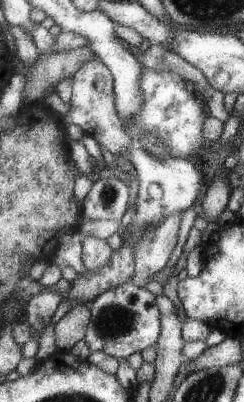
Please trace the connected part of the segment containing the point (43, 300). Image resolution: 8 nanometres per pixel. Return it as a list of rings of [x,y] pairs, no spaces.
[[[41,290],[32,298],[26,300],[26,323],[28,323],[36,332],[42,332],[50,320],[52,314],[56,310],[58,304],[62,300],[62,296],[55,291]]]

